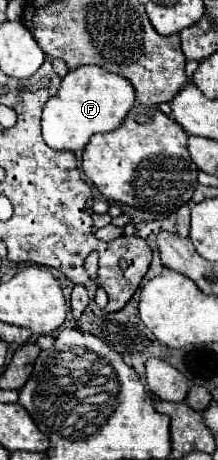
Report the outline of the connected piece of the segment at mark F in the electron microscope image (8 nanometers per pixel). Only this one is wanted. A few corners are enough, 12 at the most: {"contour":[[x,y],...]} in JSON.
{"contour":[[99,65],[63,77],[43,107],[55,151],[85,149],[133,107],[127,79]]}

